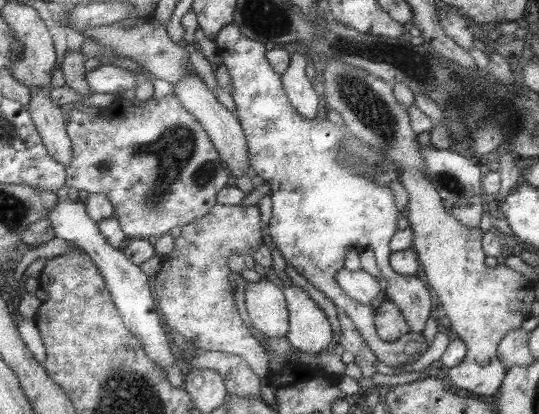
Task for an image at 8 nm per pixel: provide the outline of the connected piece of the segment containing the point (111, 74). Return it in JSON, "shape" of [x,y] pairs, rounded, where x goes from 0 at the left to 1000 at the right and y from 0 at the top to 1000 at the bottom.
{"shape":[[[186,157],[178,167],[161,171],[158,176],[156,191],[161,208],[171,215],[173,225],[180,227],[199,227],[199,225],[217,225],[221,217],[237,217],[239,213],[250,213],[252,193],[249,184],[254,176],[263,174],[243,174],[232,164],[221,164],[212,157]]]}

